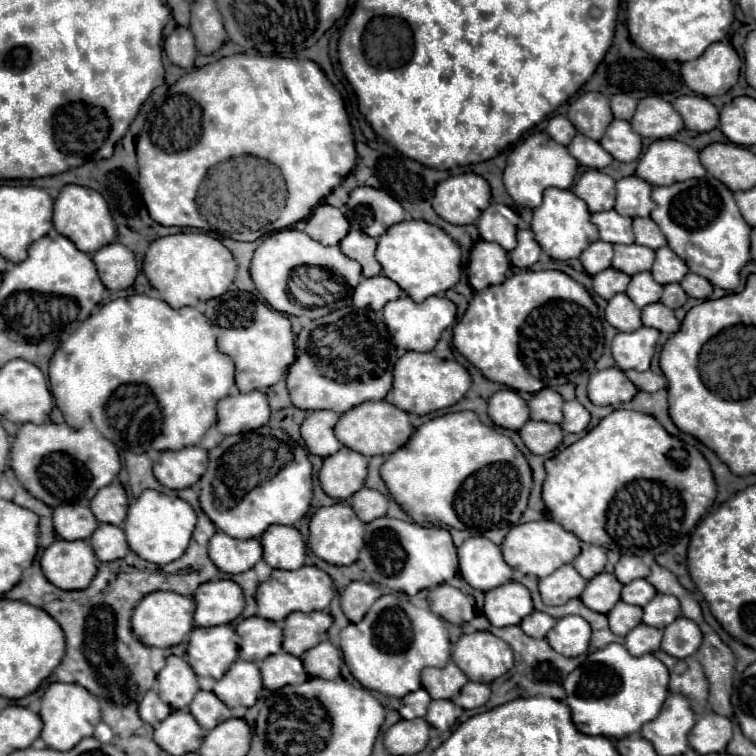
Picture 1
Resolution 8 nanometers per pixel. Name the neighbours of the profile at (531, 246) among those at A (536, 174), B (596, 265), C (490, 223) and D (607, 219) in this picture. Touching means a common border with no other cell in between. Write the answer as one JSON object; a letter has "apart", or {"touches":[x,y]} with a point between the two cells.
{"A":"apart","B":"apart","C":{"touches":[516,241]},"D":"apart"}

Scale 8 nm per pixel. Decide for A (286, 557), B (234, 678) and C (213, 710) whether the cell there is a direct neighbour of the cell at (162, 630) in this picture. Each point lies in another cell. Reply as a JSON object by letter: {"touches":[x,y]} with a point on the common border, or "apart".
{"A":"apart","B":"apart","C":"apart"}

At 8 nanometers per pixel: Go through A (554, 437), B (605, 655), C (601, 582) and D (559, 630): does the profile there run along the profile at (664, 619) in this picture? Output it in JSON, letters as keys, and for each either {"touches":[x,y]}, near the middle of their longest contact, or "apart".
{"A":"apart","B":"apart","C":"apart","D":"apart"}

